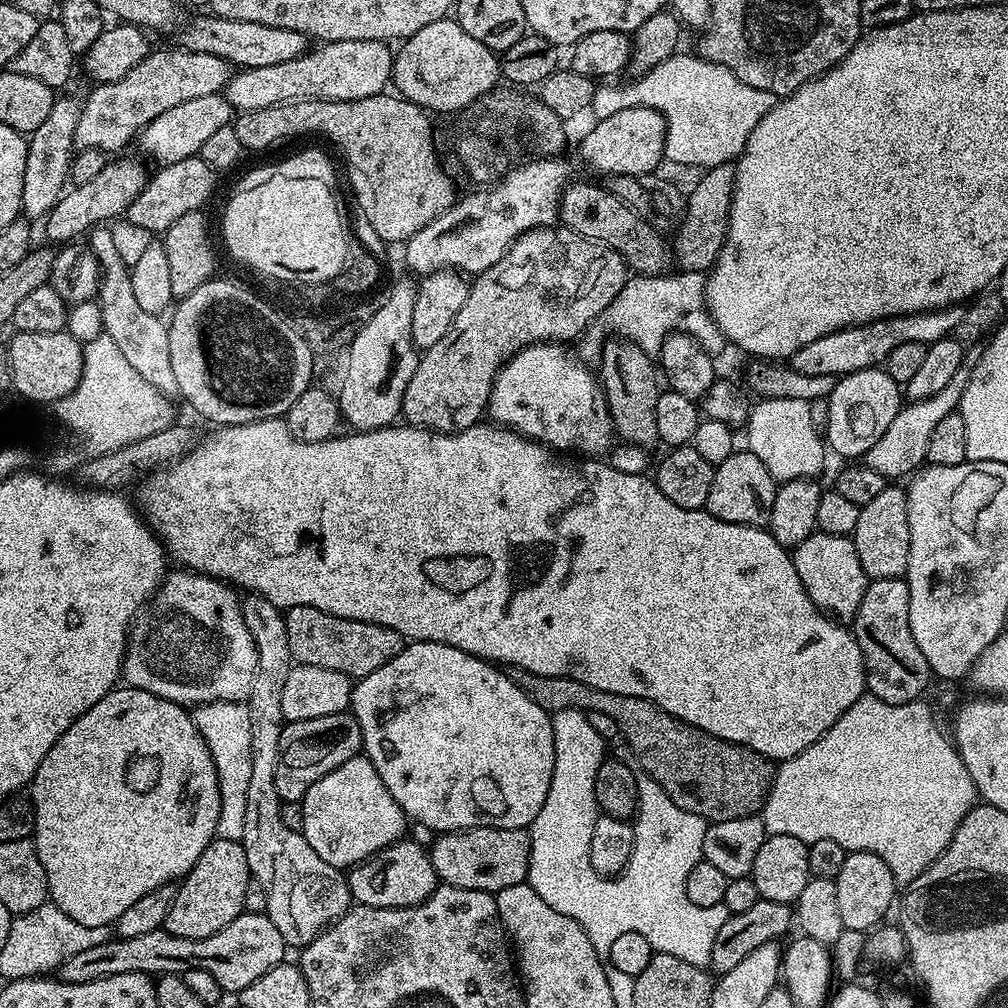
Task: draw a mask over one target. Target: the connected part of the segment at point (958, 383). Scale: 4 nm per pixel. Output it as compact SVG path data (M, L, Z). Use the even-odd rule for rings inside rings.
M967 367L960 368L958 374L954 374L950 386L942 386L942 390L938 390L938 394L925 400L905 403L900 412L894 414L894 422L890 422L886 434L882 434L882 438L878 438L878 442L874 442L874 446L870 446L868 453L862 457L863 463L878 470L878 474L882 474L886 478L911 477L927 461L930 434L934 434L938 422L942 422L942 418L946 418L950 413L959 409L960 399L968 385L969 375Z

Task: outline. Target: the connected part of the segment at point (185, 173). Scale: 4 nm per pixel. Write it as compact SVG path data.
M195 155L183 158L182 161L166 164L156 168L147 177L147 184L132 202L126 213L126 219L134 222L134 226L142 226L142 230L150 230L154 234L163 234L182 214L201 211L204 203L212 196L216 188L218 172L211 168L202 157Z

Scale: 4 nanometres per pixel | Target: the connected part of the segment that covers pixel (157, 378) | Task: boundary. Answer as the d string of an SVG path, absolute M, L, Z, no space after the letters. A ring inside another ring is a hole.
M97 226L91 229L90 247L100 264L100 291L98 303L102 310L104 332L114 338L118 350L126 357L126 362L154 386L162 395L169 398L178 393L178 378L174 378L174 366L170 362L170 338L168 324L157 313L145 310L136 300L132 274L129 265L122 262L118 249L114 247L112 229L108 226Z

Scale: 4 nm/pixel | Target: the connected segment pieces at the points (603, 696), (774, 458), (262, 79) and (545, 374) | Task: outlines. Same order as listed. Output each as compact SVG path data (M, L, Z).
M512 668L510 675L530 699L550 714L558 710L578 710L614 718L620 727L622 740L636 755L639 771L650 774L650 778L654 778L654 782L658 782L682 810L700 815L707 822L730 822L730 818L754 816L763 809L772 785L774 764L762 754L711 736L646 698L594 690L594 686L586 686L586 682L578 682L569 676L534 674L521 668Z
M760 398L751 405L746 425L747 451L752 452L754 458L758 458L758 462L762 462L762 466L766 466L766 470L770 470L770 474L777 482L816 478L824 468L826 440L818 427L818 420L812 417L812 409L814 408L811 403L795 398L774 398L773 400Z
M332 38L321 48L310 50L290 62L275 66L240 68L228 80L226 97L237 113L266 110L270 106L292 104L295 100L325 100L326 102L354 102L362 98L379 96L389 87L392 79L393 49L388 49L380 38Z
M545 342L531 344L529 348L514 353L501 366L500 373L492 384L492 393L486 407L487 415L497 425L511 428L527 440L537 440L549 450L579 454L584 458L603 457L614 444L614 425L612 414L608 410L608 399L604 397L601 381L594 375L593 369L591 372L586 365L579 364L564 348L567 347L560 342Z

